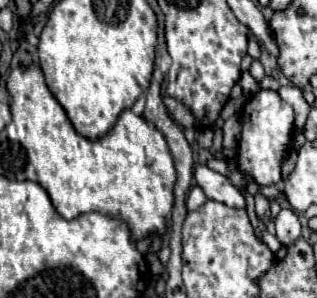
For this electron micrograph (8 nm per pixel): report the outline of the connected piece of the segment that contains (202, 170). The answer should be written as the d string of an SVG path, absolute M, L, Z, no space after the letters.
M197 166L195 168L195 182L203 188L207 198L223 202L231 208L245 208L245 198L237 188L233 188L227 180L227 176L209 170L207 166Z

